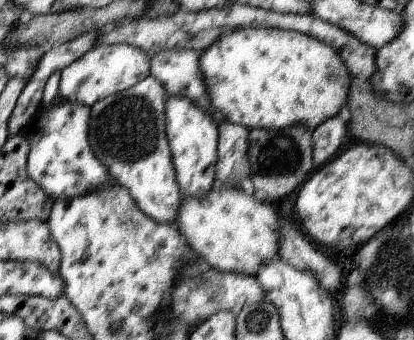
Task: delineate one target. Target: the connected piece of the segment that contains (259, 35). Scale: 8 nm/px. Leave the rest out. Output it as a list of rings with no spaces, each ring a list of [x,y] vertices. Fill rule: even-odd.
[[[246,28],[219,37],[207,50],[200,53],[200,67],[211,99],[213,111],[224,121],[254,127],[318,127],[326,119],[340,113],[348,103],[348,79],[353,76],[346,69],[341,55],[318,38],[280,28]]]

